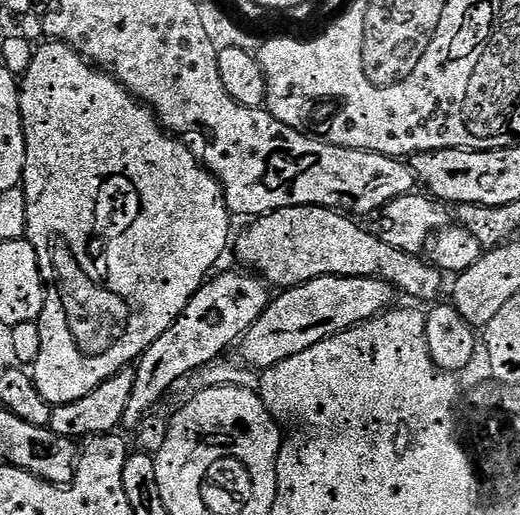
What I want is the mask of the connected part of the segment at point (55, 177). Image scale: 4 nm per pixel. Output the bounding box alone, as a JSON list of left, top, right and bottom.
[19,40,233,408]

